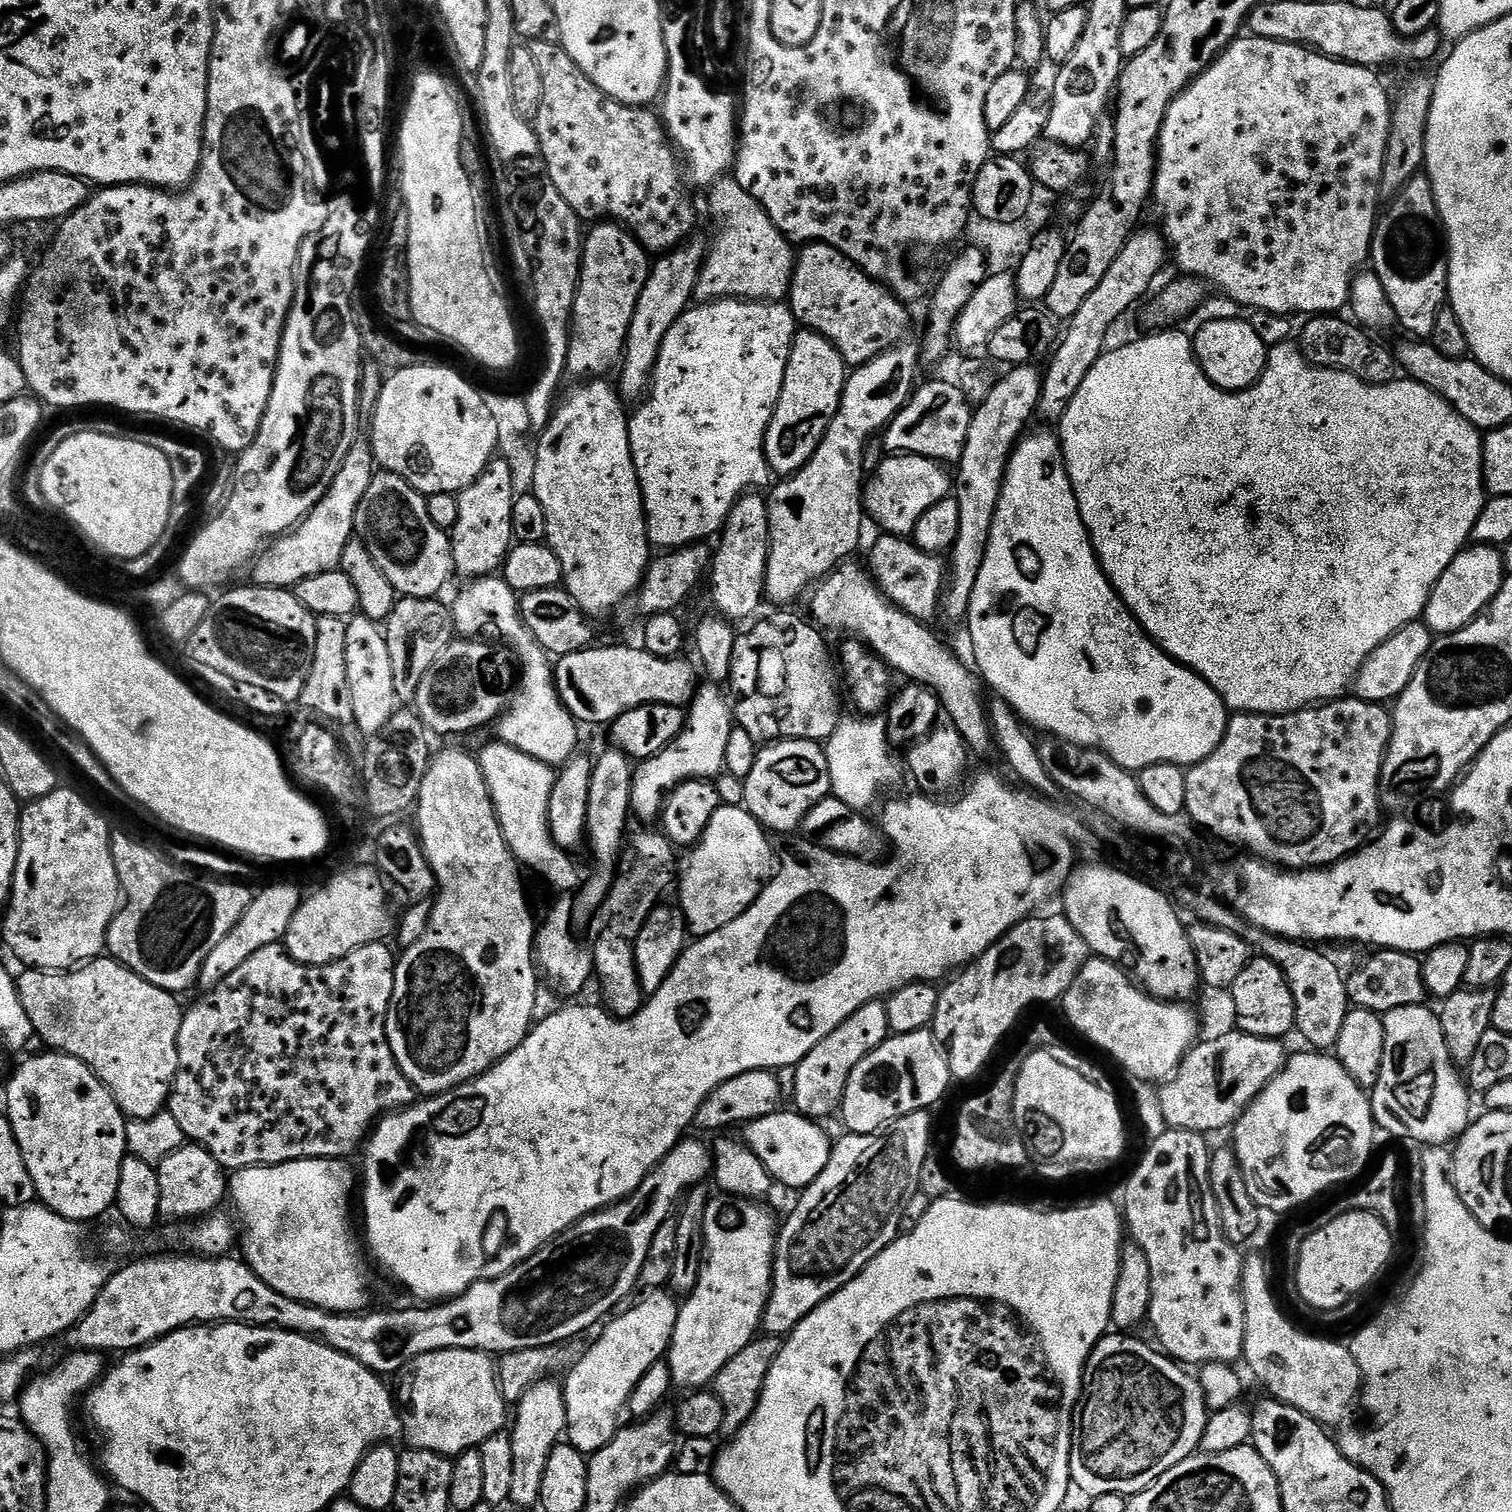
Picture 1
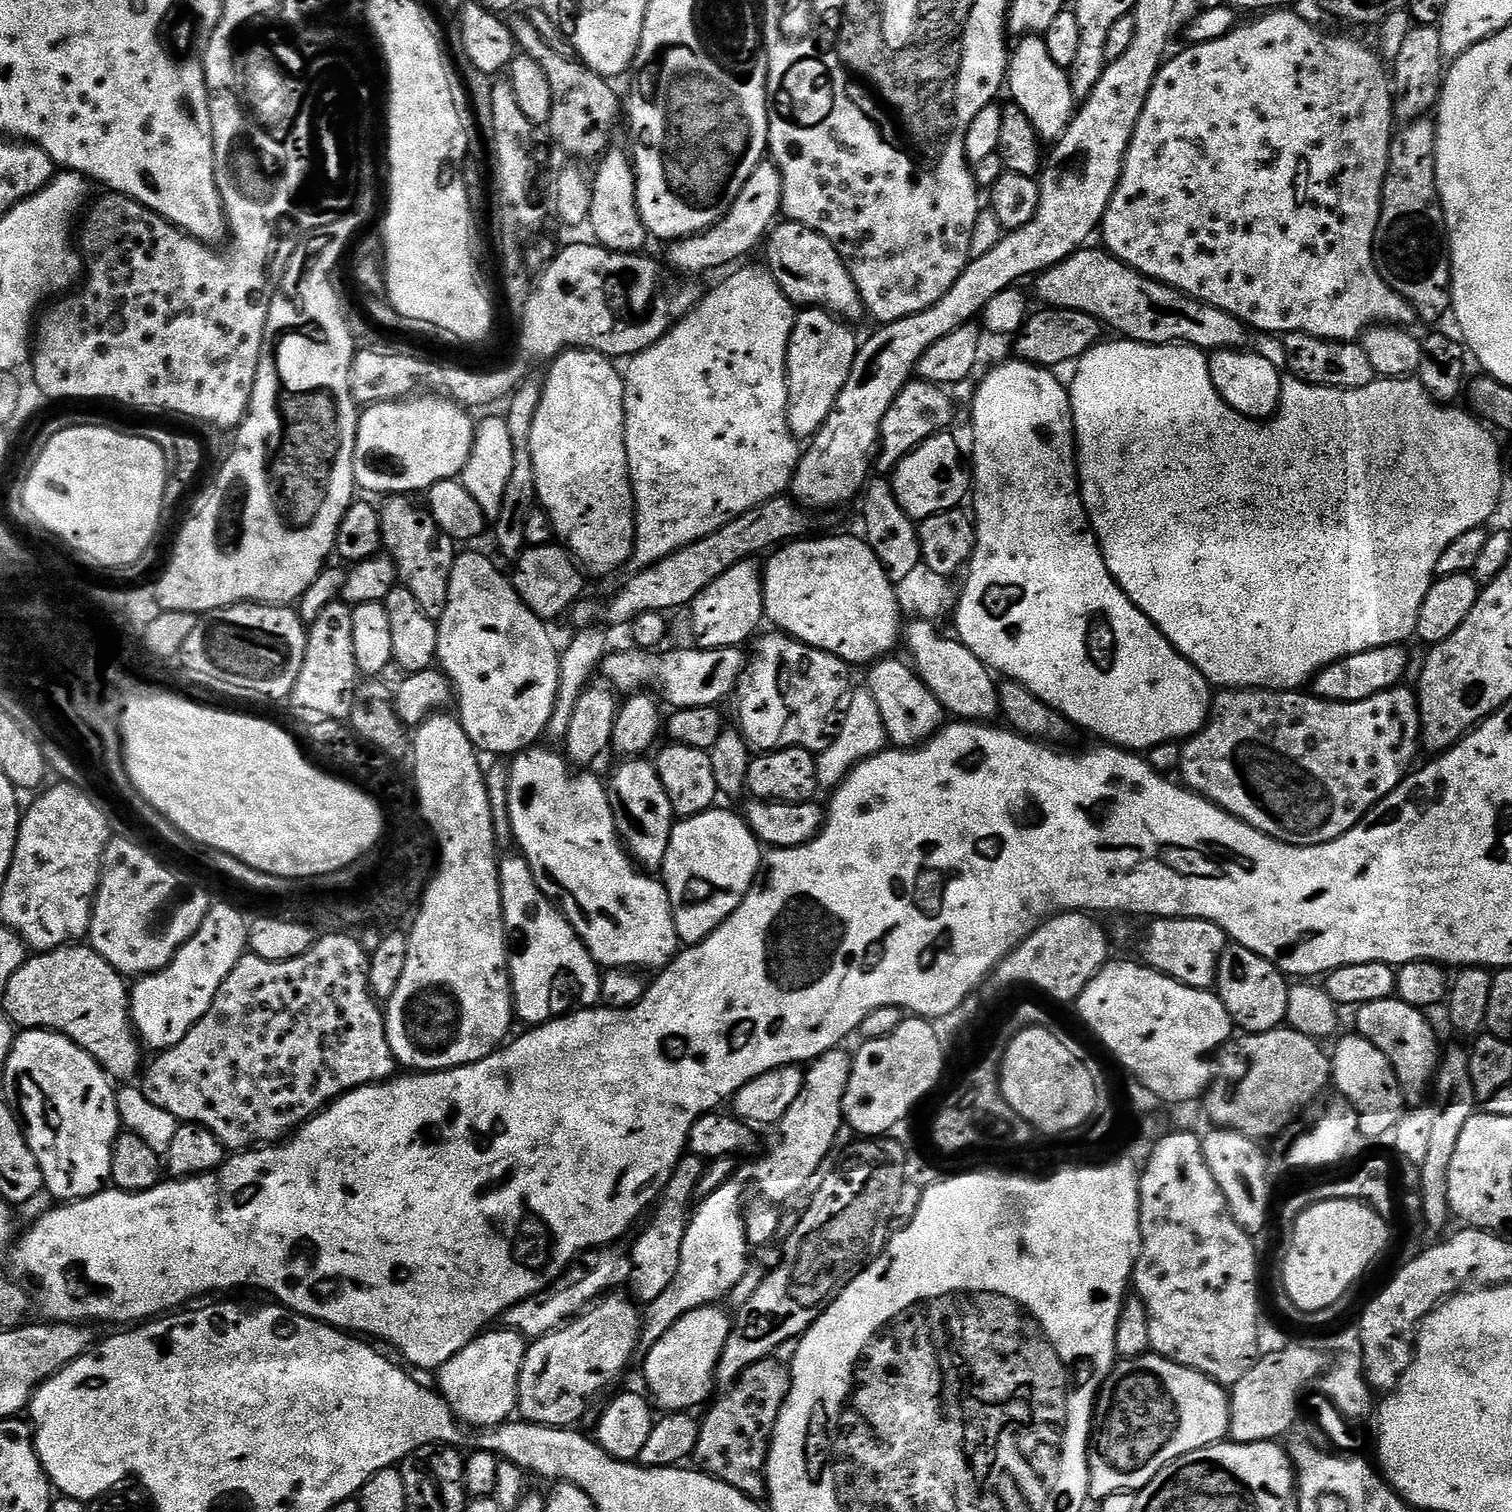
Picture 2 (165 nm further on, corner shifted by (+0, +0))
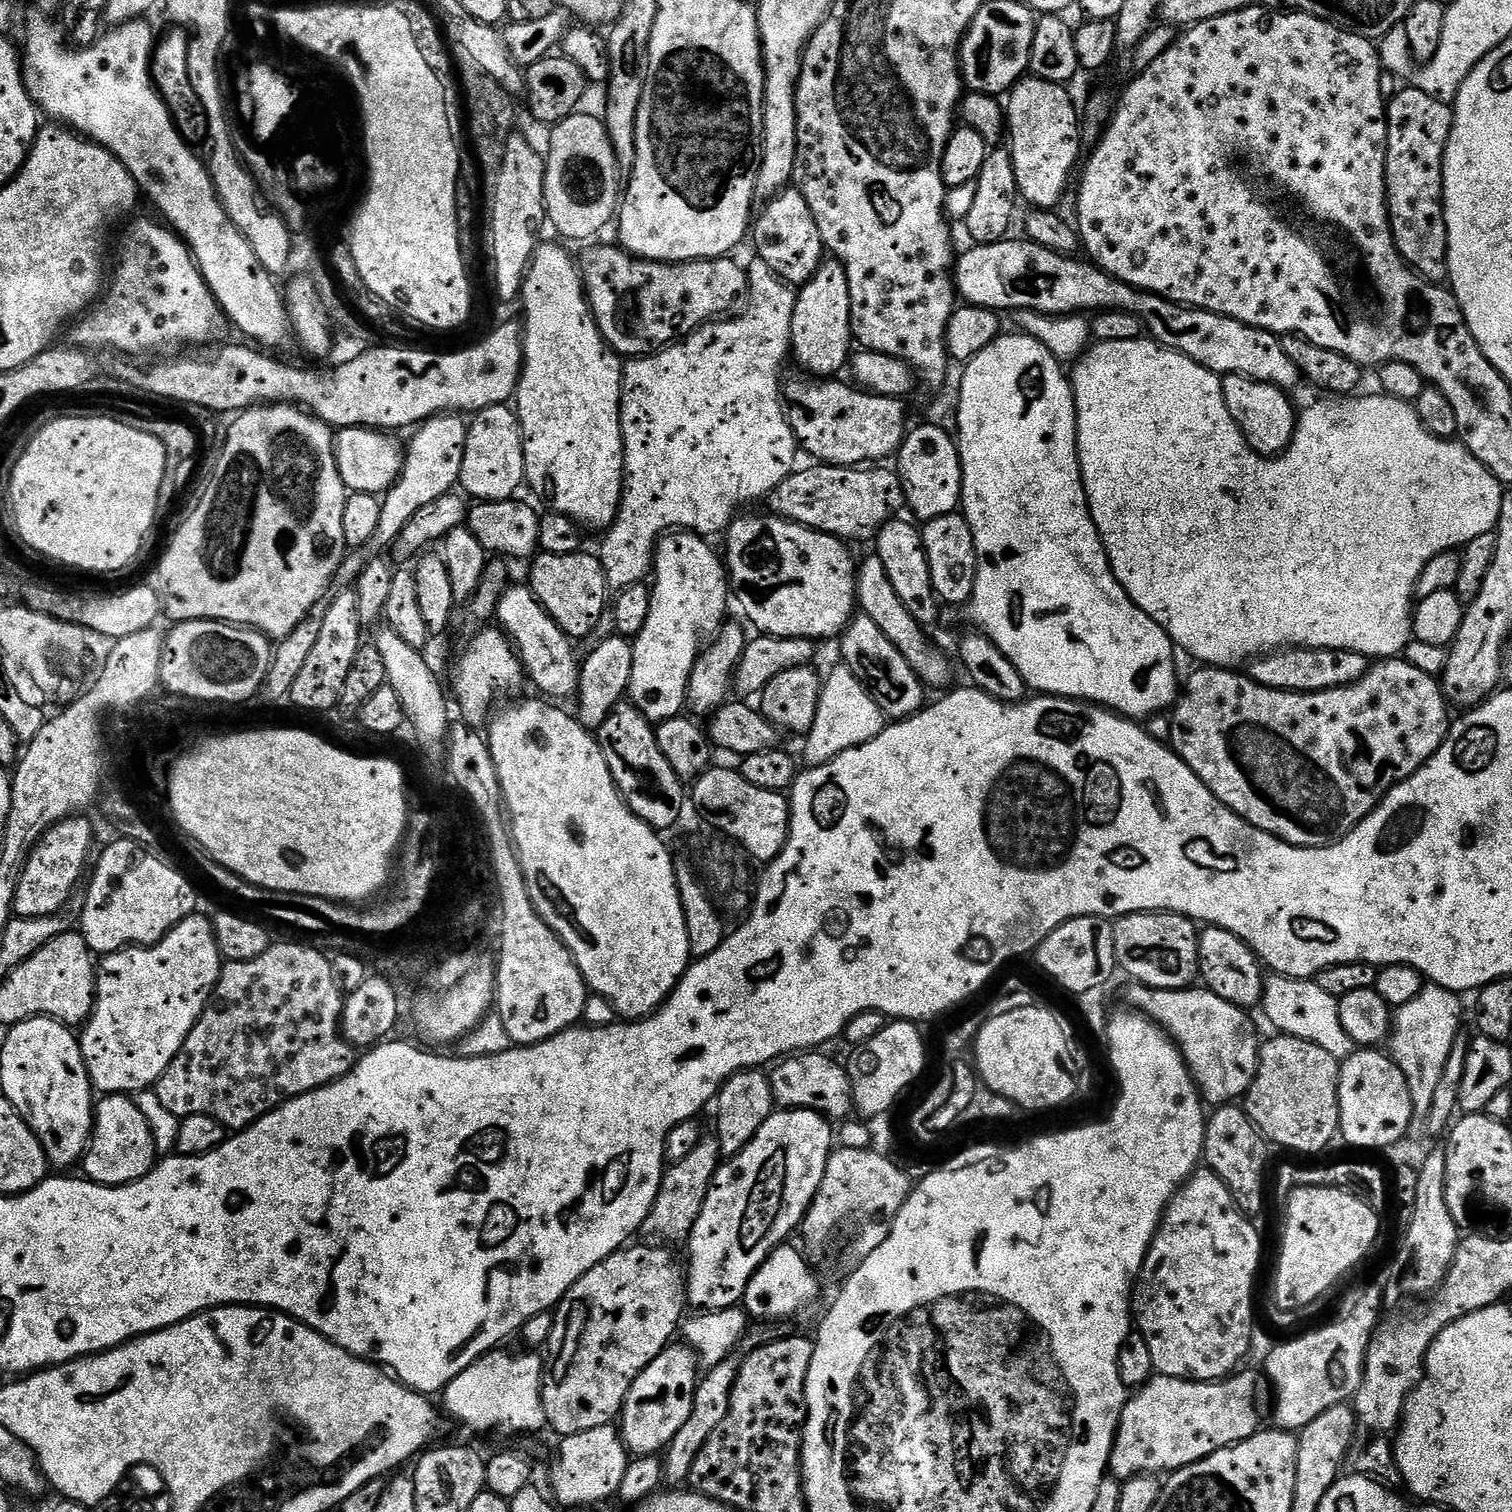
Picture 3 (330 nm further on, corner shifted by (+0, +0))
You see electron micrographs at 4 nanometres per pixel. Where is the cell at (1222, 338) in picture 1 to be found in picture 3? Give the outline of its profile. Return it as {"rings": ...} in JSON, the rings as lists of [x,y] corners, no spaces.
{"rings":[[[1229,374],[1221,379],[1222,394],[1226,398],[1226,410],[1230,410],[1230,418],[1242,430],[1246,442],[1260,456],[1279,456],[1292,445],[1294,430],[1296,429],[1297,409],[1292,409],[1292,404],[1288,401],[1289,393],[1277,384],[1267,384],[1258,382],[1254,378],[1246,378],[1242,374]]]}

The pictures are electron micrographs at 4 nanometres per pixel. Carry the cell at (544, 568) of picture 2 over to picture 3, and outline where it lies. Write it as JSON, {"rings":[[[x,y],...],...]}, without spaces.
{"rings":[[[587,550],[574,554],[540,552],[531,564],[527,587],[532,589],[536,601],[548,611],[554,622],[558,622],[561,630],[576,642],[591,632],[595,633],[610,604],[610,589],[599,555],[592,553],[591,556]]]}

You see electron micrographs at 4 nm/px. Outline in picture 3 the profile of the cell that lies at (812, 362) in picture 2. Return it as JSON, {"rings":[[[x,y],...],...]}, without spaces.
{"rings":[[[835,258],[825,259],[820,269],[796,292],[796,305],[792,319],[791,355],[805,368],[805,373],[816,378],[832,378],[845,371],[854,352],[852,339],[852,315],[850,314],[850,286],[846,282],[846,270]]]}

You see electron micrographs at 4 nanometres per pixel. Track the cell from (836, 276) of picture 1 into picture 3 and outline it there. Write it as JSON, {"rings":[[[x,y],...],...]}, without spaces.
{"rings":[[[789,186],[777,194],[763,208],[764,212],[755,219],[752,239],[756,254],[780,276],[785,284],[803,286],[826,259],[826,249],[818,234],[818,222],[806,206],[806,198],[794,186]]]}

